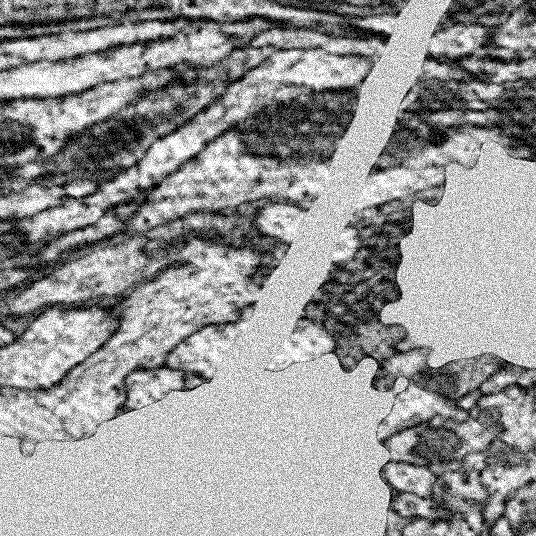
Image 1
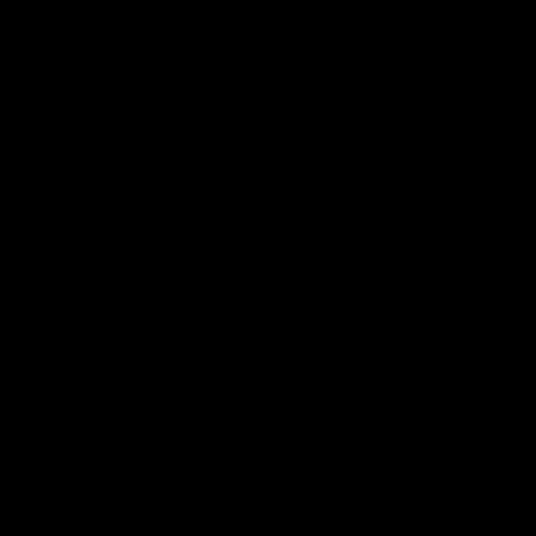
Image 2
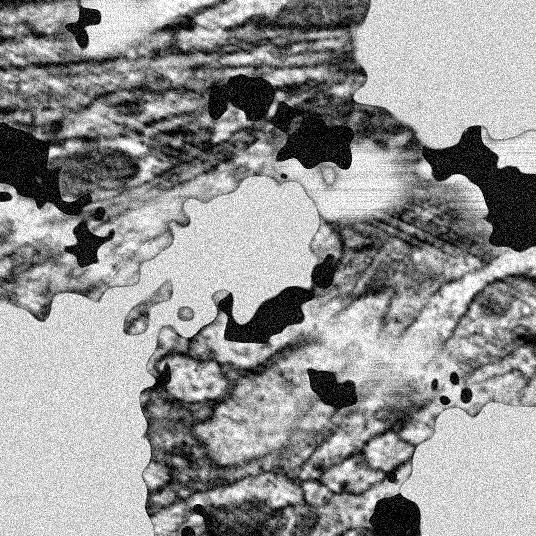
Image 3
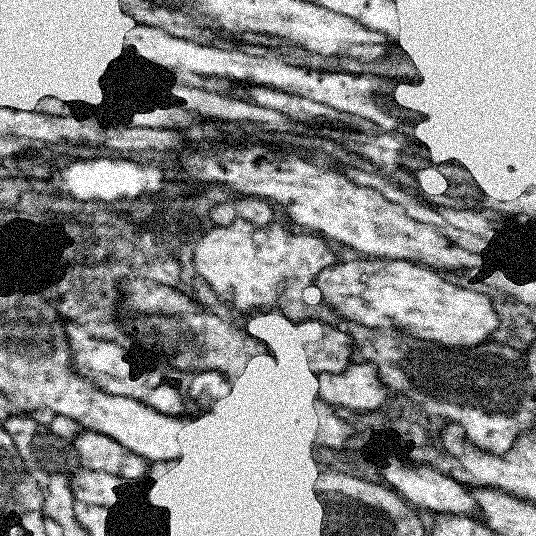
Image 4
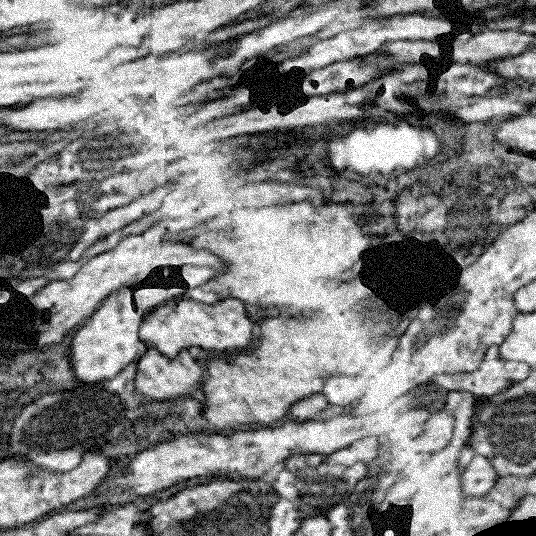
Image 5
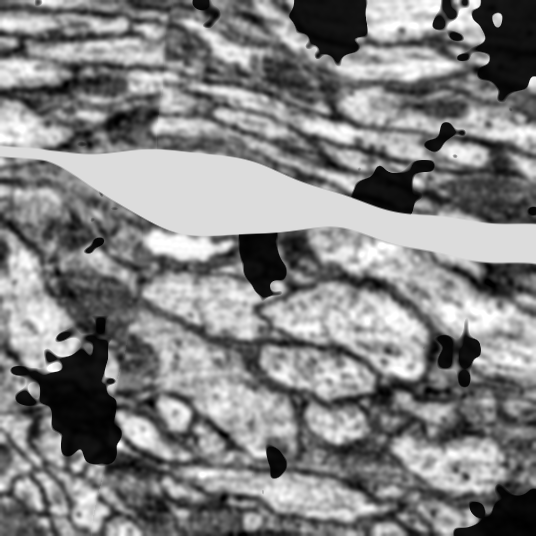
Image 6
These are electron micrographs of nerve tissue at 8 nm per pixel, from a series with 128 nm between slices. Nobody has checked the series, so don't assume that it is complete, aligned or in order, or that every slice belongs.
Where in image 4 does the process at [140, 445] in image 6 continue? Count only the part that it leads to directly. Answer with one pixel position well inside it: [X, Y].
[97, 363]

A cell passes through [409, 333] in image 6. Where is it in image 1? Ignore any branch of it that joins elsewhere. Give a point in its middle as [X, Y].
[58, 341]

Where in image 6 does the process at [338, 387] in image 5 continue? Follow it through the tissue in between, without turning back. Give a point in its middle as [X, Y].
[177, 416]

